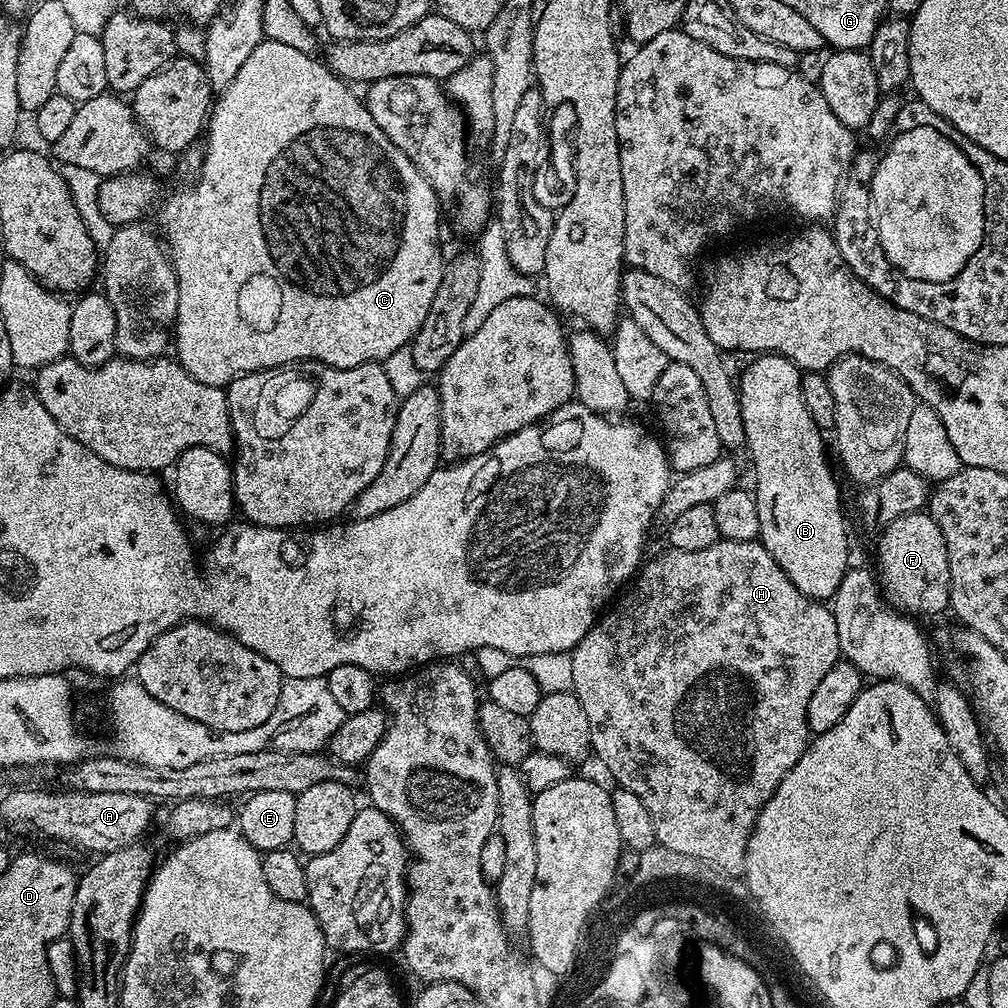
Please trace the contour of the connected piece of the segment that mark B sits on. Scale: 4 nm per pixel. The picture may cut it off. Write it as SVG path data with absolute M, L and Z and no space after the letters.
M760 354L741 376L738 376L742 426L746 430L746 452L752 455L756 467L754 495L760 523L759 543L772 555L774 562L782 566L786 578L802 590L811 600L831 601L842 578L848 573L848 528L844 525L844 512L840 509L840 488L836 476L828 465L824 453L821 429L817 428L806 402L802 398L801 369L785 356Z

